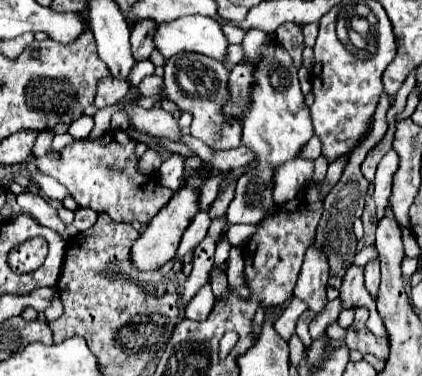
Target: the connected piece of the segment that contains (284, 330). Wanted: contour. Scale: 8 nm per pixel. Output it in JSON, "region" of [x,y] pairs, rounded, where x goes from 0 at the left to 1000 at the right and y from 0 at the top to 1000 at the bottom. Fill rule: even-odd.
{"region":[[[697,793],[697,798],[687,803],[687,814],[673,824],[673,835],[649,856],[647,870],[652,880],[664,888],[673,904],[687,904],[687,894],[692,894],[697,878],[701,878],[701,851],[706,851],[706,840],[711,840],[725,819],[730,819],[730,814],[725,814],[720,798]]]}

